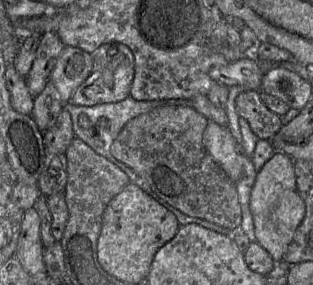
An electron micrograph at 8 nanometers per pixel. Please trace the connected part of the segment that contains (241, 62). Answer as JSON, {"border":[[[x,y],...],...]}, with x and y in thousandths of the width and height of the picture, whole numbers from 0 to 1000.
{"border":[[[799,193],[706,235],[681,235],[668,267],[725,305],[764,298],[789,316],[831,319],[840,256],[821,207]]]}

